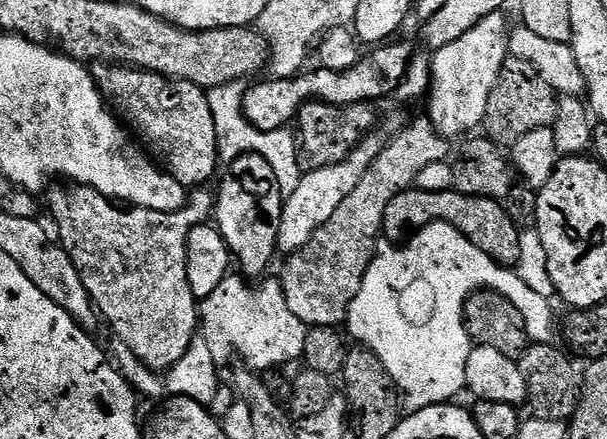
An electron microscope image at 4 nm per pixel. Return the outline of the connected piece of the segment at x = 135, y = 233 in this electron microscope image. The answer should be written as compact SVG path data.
M69 187L66 193L57 193L53 197L56 240L79 271L98 314L109 320L112 336L123 342L146 368L154 371L166 371L179 363L199 333L199 299L191 291L191 283L187 283L185 252L191 230L206 224L215 209L214 194L201 192L205 191L194 192L197 194L194 197L192 194L191 203L174 213L118 207L99 191L84 187Z

